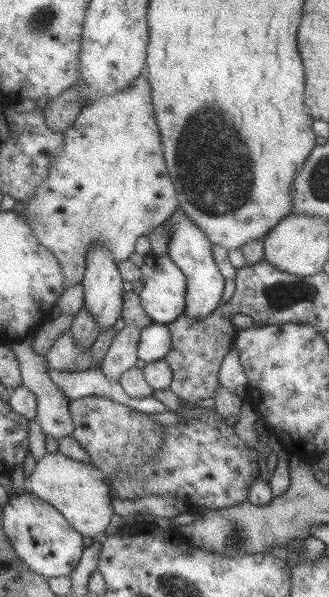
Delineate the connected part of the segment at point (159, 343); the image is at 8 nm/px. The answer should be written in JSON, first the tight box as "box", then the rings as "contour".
{"box":[137,322,171,362],"contour":[[[151,322],[140,329],[137,358],[144,362],[163,359],[171,346],[169,330],[160,323]]]}

